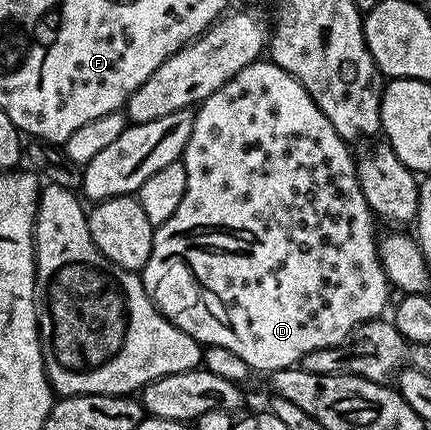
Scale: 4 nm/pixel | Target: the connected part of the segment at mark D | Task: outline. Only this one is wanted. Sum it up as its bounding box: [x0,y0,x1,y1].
[142,61,390,373]

